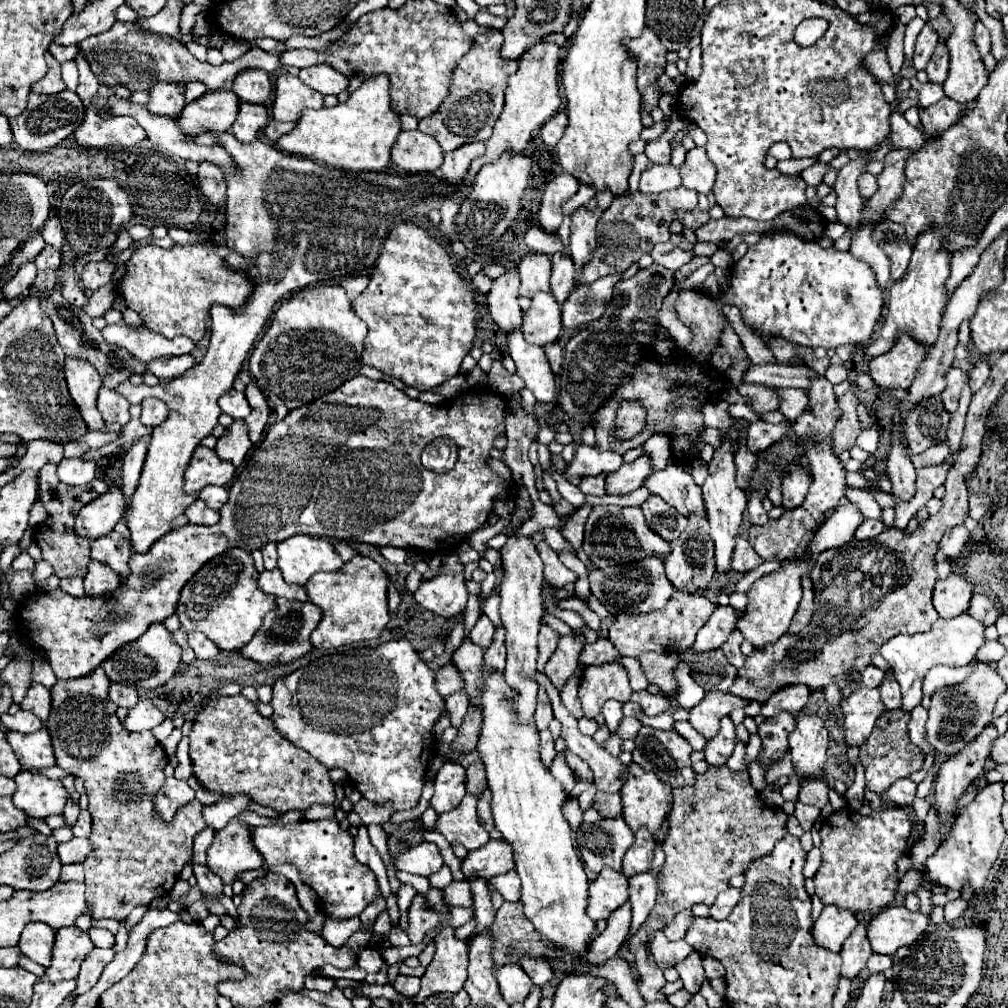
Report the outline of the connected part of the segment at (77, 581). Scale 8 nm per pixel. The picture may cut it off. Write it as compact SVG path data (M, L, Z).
M72 576L72 578L62 578L60 580L60 588L70 594L70 596L84 596L84 586L82 586L82 578L80 576Z

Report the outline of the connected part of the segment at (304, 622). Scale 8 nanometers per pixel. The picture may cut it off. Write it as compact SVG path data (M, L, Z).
M276 598L276 610L268 612L268 616L264 616L264 624L260 626L256 636L240 652L246 660L252 660L258 666L262 666L262 670L272 668L276 662L290 664L294 660L300 660L304 654L308 654L312 650L310 632L316 628L318 622L320 622L320 608L316 608L314 604Z

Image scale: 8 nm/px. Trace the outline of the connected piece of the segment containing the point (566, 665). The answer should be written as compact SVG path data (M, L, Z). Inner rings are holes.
M574 630L574 634L560 638L556 652L548 660L545 673L558 690L562 690L566 680L574 674L582 644L584 644L584 630Z

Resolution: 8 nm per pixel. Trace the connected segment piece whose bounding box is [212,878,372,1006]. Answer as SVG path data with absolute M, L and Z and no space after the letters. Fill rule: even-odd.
M260 878L250 882L242 894L242 904L238 908L240 926L232 930L222 942L216 942L212 948L218 960L242 966L246 972L246 978L234 984L234 992L228 992L228 980L222 980L216 988L218 994L228 996L232 1004L262 1006L268 1002L276 1002L278 996L282 996L284 992L300 990L304 986L304 976L324 964L332 964L336 968L356 966L356 954L370 944L372 930L360 928L344 946L334 948L326 944L322 936L304 930L308 914L298 904L296 890L290 882L278 880L276 890L270 890L270 894L272 896L268 896L268 888L260 882ZM290 928L292 934L288 934Z

